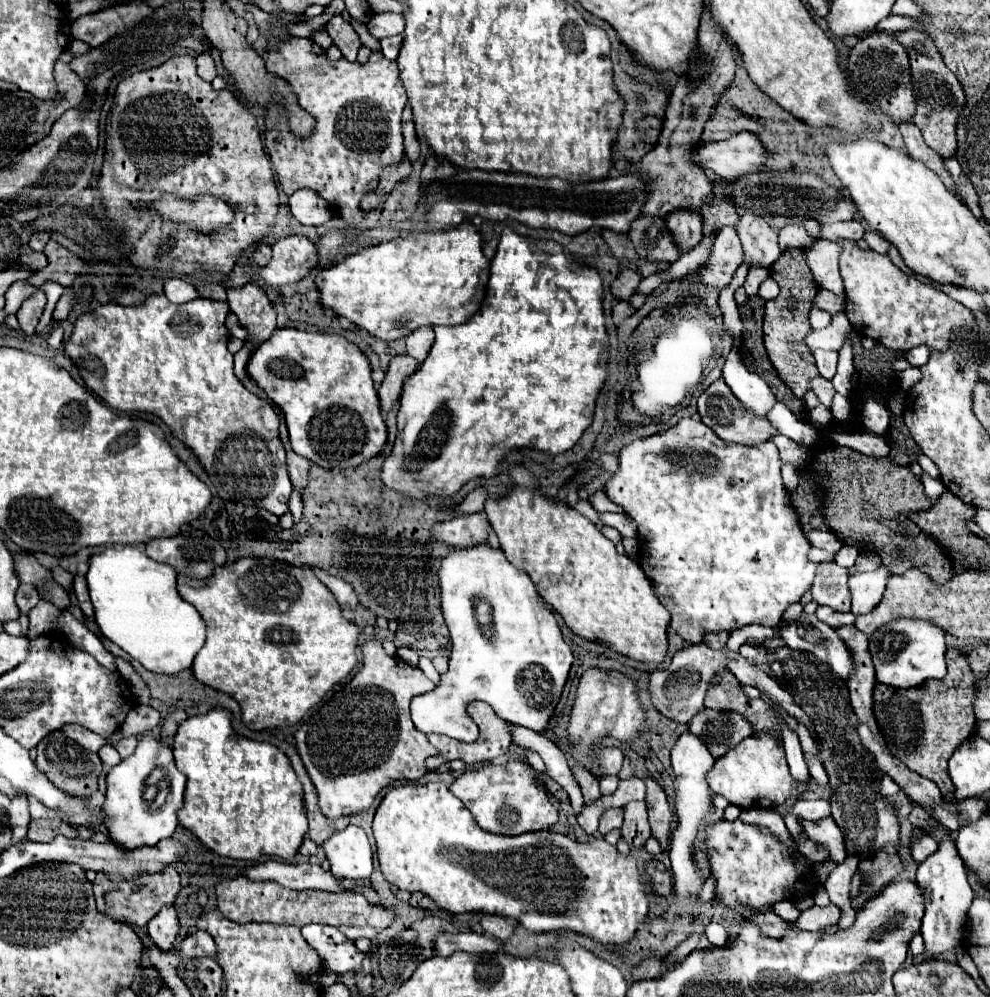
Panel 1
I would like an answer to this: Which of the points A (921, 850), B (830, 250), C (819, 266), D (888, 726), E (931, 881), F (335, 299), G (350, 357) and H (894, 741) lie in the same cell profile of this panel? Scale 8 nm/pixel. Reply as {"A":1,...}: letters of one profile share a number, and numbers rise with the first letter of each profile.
{"A":1,"B":2,"C":2,"D":3,"E":4,"F":5,"G":6,"H":3}

